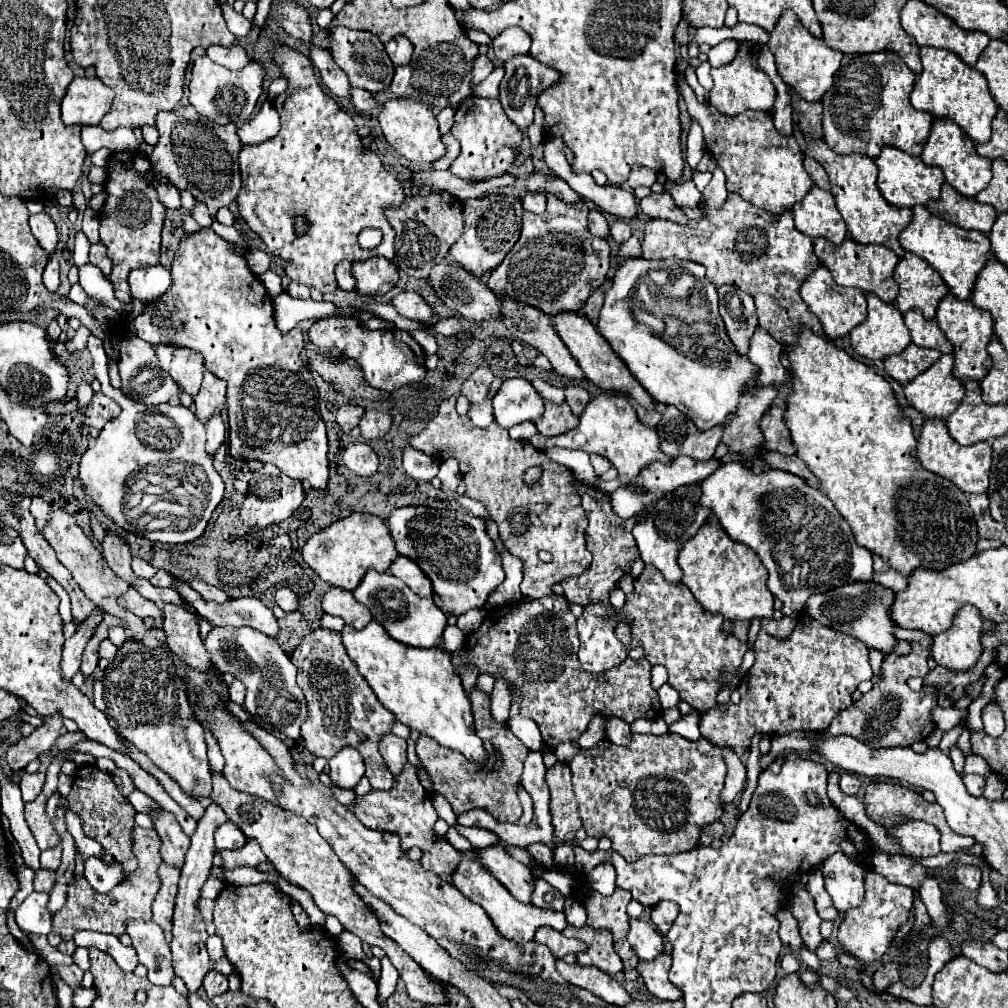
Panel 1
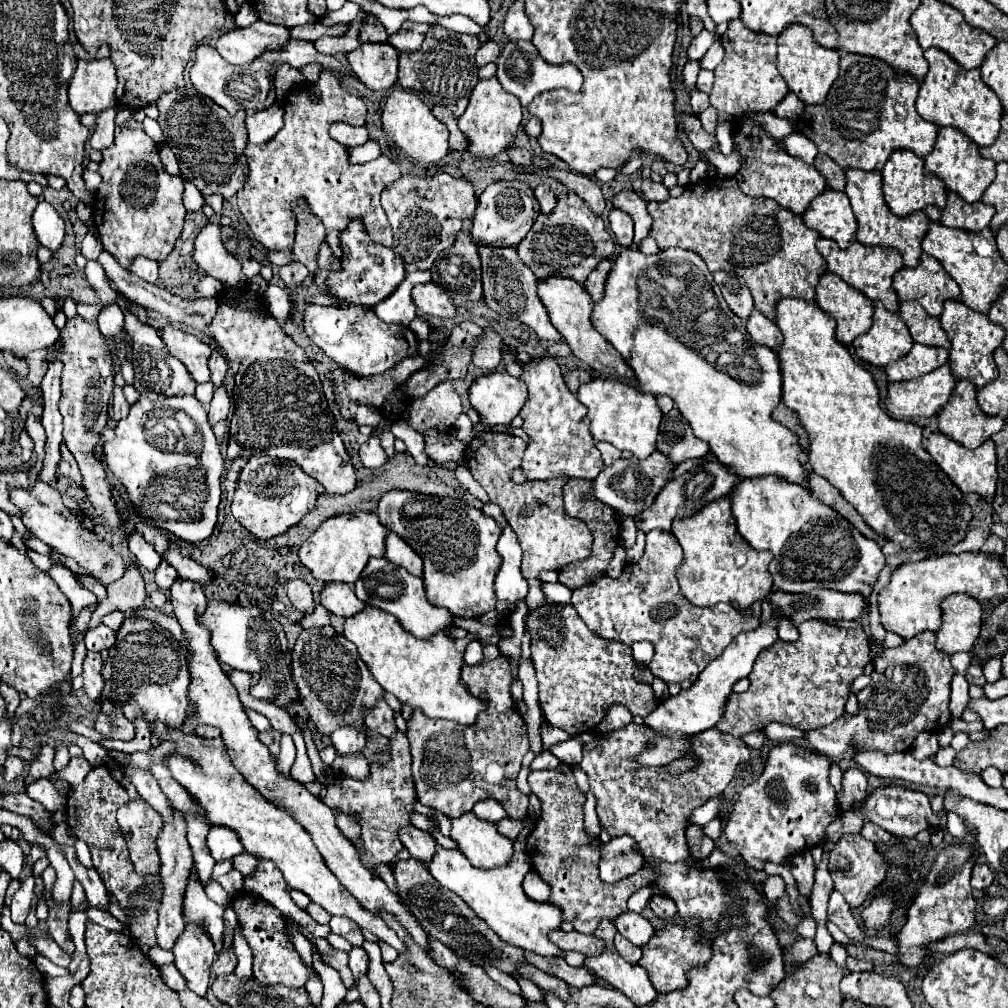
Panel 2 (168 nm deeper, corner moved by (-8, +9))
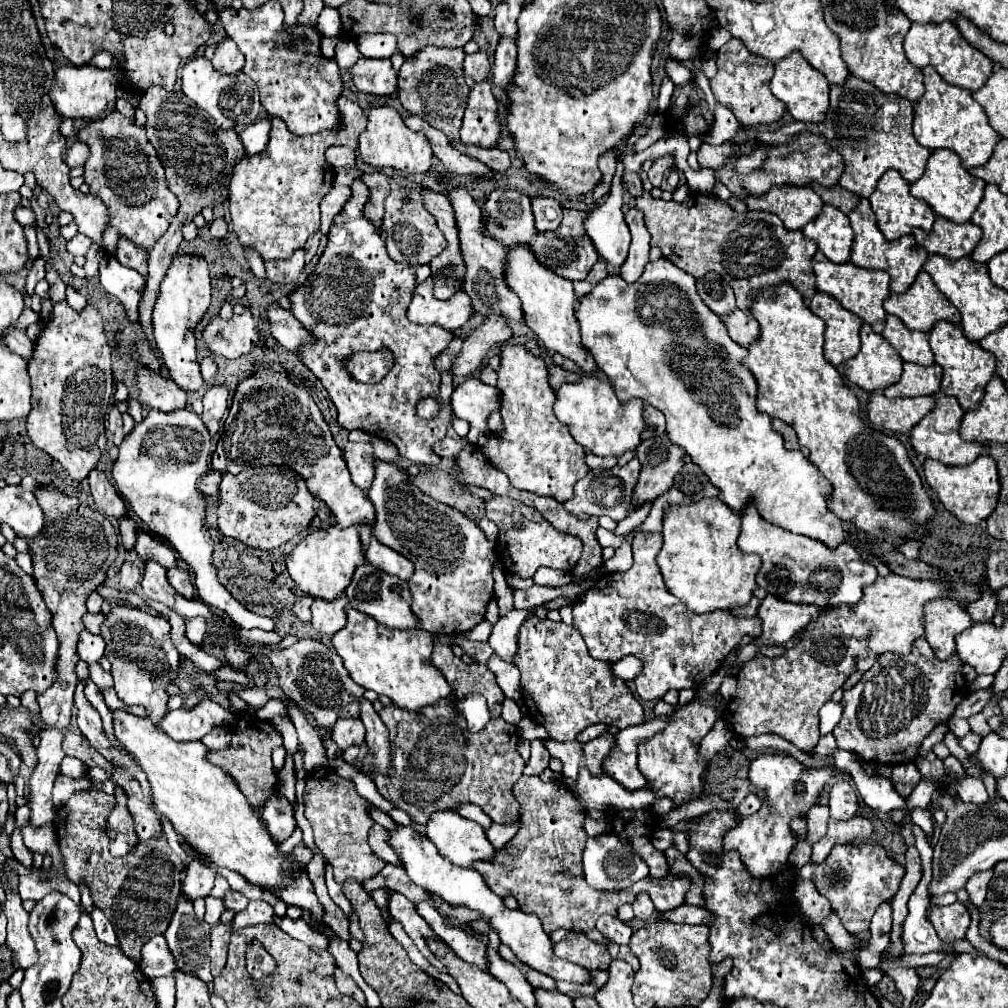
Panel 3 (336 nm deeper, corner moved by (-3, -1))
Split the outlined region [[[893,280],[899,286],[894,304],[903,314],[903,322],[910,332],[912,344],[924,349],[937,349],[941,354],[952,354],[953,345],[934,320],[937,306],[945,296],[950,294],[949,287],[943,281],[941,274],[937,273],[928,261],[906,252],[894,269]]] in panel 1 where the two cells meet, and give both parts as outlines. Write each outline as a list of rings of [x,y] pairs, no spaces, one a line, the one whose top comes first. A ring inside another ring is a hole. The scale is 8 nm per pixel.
[[[908,252],[896,265],[893,280],[899,286],[894,304],[901,314],[919,309],[925,319],[934,320],[937,306],[950,294],[941,274],[928,261]]]
[[[911,309],[903,314],[903,322],[910,332],[911,342],[916,347],[937,349],[941,354],[952,354],[953,345],[939,329],[935,320],[925,319],[919,309]]]

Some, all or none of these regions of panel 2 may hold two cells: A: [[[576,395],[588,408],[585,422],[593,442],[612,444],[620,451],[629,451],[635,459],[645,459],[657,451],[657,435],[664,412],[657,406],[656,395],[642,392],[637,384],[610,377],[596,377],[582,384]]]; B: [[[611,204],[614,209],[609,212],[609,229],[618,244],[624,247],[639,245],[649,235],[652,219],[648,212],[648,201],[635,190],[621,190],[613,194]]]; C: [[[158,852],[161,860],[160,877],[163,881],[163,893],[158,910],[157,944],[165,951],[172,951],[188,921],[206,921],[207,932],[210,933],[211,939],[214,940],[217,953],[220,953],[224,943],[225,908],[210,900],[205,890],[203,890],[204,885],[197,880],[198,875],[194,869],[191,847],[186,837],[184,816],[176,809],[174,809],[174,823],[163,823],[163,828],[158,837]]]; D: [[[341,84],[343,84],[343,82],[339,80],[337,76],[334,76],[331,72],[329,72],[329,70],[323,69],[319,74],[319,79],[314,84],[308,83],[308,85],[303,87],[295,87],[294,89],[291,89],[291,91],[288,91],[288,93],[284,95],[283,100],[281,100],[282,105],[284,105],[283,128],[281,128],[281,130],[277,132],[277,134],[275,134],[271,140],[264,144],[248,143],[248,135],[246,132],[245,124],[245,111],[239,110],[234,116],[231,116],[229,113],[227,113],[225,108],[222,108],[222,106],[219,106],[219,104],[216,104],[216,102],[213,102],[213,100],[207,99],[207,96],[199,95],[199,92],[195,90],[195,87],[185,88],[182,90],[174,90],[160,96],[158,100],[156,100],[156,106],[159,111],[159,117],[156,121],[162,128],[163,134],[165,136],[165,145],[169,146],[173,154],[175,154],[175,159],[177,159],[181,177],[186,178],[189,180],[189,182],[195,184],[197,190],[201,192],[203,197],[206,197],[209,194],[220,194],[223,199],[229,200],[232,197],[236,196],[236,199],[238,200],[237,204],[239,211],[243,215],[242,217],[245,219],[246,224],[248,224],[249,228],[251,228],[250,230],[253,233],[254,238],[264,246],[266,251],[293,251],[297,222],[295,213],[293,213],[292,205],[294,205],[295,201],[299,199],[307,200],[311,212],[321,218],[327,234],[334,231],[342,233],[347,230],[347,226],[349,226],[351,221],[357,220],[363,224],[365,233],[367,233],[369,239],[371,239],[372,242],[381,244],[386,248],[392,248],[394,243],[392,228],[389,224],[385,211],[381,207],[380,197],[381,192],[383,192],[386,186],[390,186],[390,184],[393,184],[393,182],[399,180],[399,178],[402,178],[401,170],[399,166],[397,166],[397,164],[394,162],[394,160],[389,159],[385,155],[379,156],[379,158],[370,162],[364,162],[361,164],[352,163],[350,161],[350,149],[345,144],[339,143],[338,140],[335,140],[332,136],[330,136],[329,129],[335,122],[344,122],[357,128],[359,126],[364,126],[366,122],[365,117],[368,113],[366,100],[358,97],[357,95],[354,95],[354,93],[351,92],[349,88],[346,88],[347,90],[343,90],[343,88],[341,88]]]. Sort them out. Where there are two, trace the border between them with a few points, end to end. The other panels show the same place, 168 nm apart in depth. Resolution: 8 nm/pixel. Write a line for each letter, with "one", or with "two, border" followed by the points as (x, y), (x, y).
A: one
B: two, border (614, 209), (619, 208), (624, 211), (632, 220), (634, 244)
C: two, border (194, 871), (189, 876), (182, 900), (182, 914), (187, 921)
D: two, border (247, 142), (243, 152), (248, 165), (248, 173), (244, 184), (236, 192), (236, 195)

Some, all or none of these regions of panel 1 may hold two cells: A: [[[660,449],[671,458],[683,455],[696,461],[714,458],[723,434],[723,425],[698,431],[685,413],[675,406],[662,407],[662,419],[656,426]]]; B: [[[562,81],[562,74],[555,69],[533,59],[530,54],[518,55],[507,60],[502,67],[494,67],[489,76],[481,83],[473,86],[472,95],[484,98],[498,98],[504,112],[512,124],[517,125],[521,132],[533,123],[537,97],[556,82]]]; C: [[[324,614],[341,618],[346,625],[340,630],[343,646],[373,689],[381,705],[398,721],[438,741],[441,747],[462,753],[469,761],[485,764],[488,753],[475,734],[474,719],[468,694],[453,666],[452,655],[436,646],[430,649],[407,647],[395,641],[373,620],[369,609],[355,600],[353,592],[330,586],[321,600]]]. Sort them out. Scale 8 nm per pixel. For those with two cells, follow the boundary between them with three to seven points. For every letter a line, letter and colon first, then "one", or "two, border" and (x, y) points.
A: one
B: two, border (502, 66), (503, 75), (497, 87), (498, 98)
C: two, border (372, 620), (361, 628), (356, 628), (352, 624), (346, 625)

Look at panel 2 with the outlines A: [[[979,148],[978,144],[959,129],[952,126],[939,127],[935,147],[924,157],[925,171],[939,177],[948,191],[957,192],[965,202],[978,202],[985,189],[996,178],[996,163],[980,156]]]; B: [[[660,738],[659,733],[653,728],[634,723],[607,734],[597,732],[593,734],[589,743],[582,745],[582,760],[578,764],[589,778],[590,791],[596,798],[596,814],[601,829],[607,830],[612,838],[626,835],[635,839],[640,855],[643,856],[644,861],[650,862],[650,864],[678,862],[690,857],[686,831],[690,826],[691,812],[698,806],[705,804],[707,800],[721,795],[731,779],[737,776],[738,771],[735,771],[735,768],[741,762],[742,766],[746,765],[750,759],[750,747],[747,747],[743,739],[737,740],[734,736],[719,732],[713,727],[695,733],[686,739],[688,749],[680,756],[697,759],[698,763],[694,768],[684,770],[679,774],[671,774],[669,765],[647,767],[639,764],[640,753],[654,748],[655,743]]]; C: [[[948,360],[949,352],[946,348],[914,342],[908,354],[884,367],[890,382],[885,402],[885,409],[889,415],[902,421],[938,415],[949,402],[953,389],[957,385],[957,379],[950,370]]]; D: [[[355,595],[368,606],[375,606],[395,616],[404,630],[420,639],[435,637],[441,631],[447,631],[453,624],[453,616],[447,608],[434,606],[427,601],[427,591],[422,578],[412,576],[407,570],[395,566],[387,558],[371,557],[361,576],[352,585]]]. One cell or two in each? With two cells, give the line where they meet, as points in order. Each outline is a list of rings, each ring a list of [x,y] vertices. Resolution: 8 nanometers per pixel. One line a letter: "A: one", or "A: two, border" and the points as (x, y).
A: one
B: one
C: two, border (947, 363), (945, 362), (916, 377), (890, 382)
D: one

